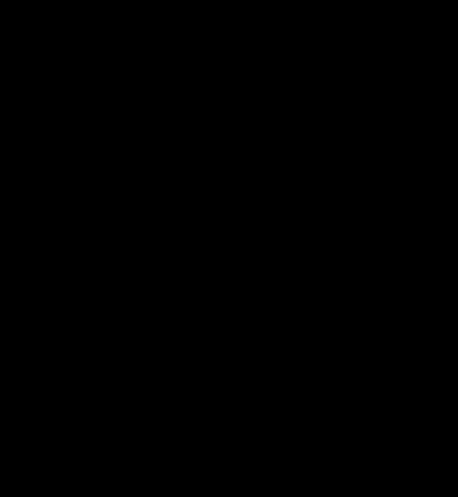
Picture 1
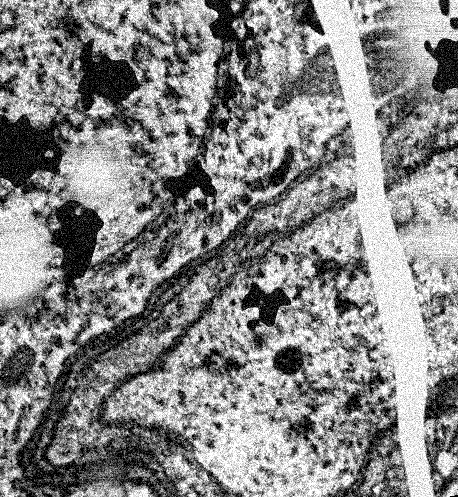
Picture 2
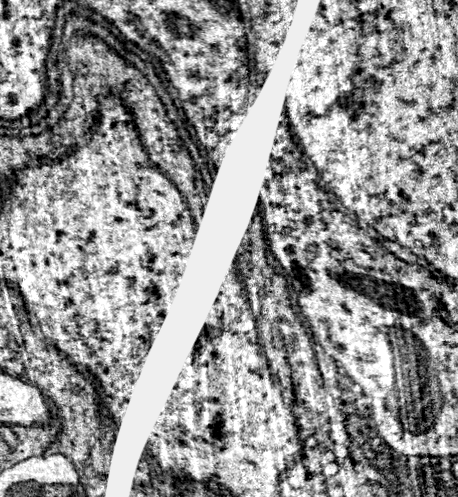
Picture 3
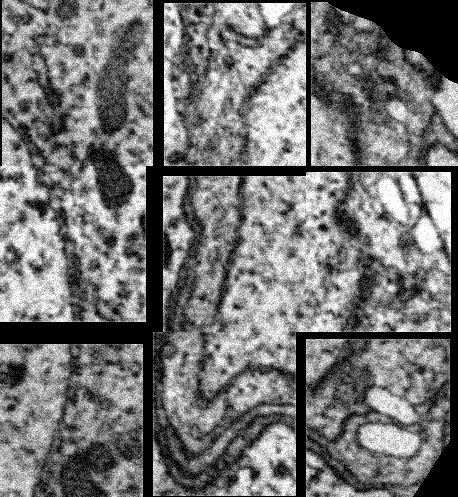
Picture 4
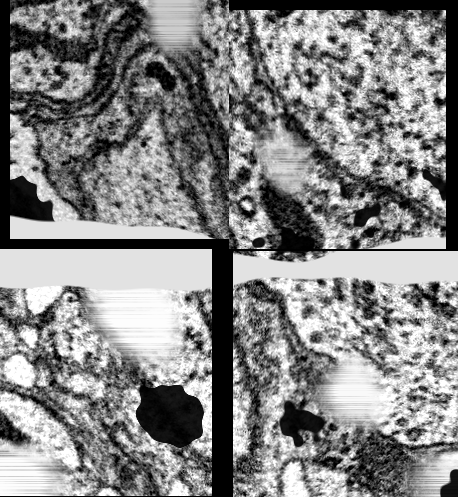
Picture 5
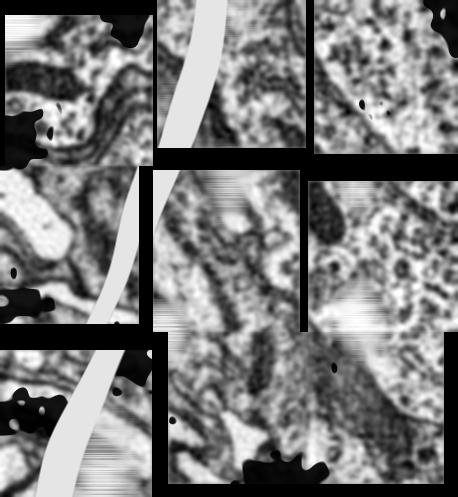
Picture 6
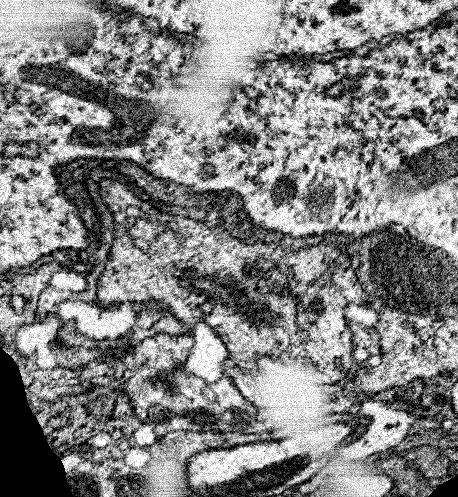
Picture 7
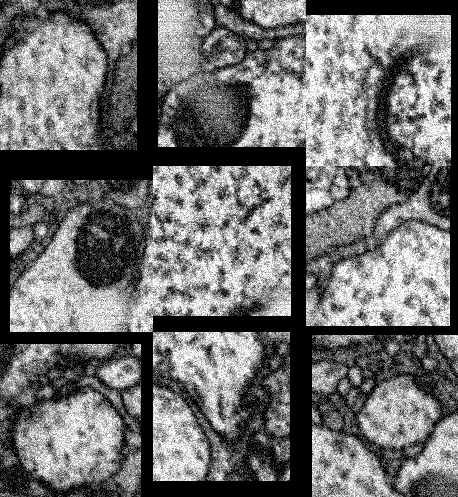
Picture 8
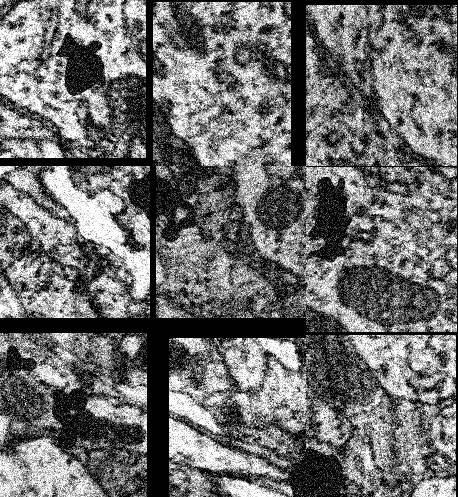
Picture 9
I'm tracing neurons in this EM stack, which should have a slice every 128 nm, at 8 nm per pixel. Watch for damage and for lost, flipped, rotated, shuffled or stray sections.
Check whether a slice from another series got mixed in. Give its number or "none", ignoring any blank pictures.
8

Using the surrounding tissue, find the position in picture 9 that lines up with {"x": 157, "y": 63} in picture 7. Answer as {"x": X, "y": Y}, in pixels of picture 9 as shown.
{"x": 256, "y": 44}

